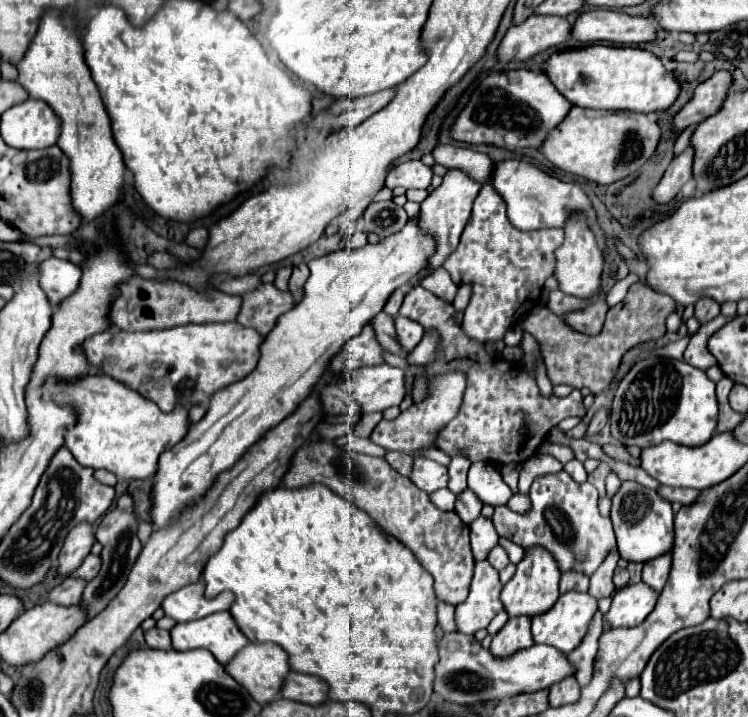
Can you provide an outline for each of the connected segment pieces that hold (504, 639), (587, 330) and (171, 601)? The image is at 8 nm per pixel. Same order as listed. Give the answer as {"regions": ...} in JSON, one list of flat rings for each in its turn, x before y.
{"regions":[[[527,616,509,618,507,624,493,636,491,652,493,654,513,654,515,650,533,646,531,638,531,620]],[[595,302,585,310,577,310,565,316,565,322,569,326,573,326,575,330,583,332,583,334,599,334,599,330,603,328,605,322,605,314,607,314,607,302]],[[203,580,195,584,187,584,181,590,169,594,161,608,165,610,165,616,173,618,175,622,189,622,189,620,199,620,203,616,229,610,231,602,235,600,233,594,223,592,211,600,203,596]]]}

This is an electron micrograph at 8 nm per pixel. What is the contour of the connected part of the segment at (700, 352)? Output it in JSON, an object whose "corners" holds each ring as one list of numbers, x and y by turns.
{"corners":[[719,316,717,320,711,320,711,324,703,324,697,334,691,336,691,342,685,350,685,362,689,362,691,366,697,366,701,370,707,370,709,366,715,366,717,360,715,356,707,350,707,340,709,336,719,330,723,324,727,324,731,318,725,318,725,316]]}

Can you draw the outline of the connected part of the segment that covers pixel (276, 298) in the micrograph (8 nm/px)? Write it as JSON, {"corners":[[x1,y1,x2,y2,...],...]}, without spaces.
{"corners":[[259,284,255,290,241,296,243,304,237,314,237,322,247,328,255,328,261,336,267,336,281,314,295,306,295,298,289,290,279,290,275,284]]}

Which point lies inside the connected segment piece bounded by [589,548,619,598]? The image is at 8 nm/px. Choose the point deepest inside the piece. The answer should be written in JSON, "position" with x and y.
{"position":[601,585]}

